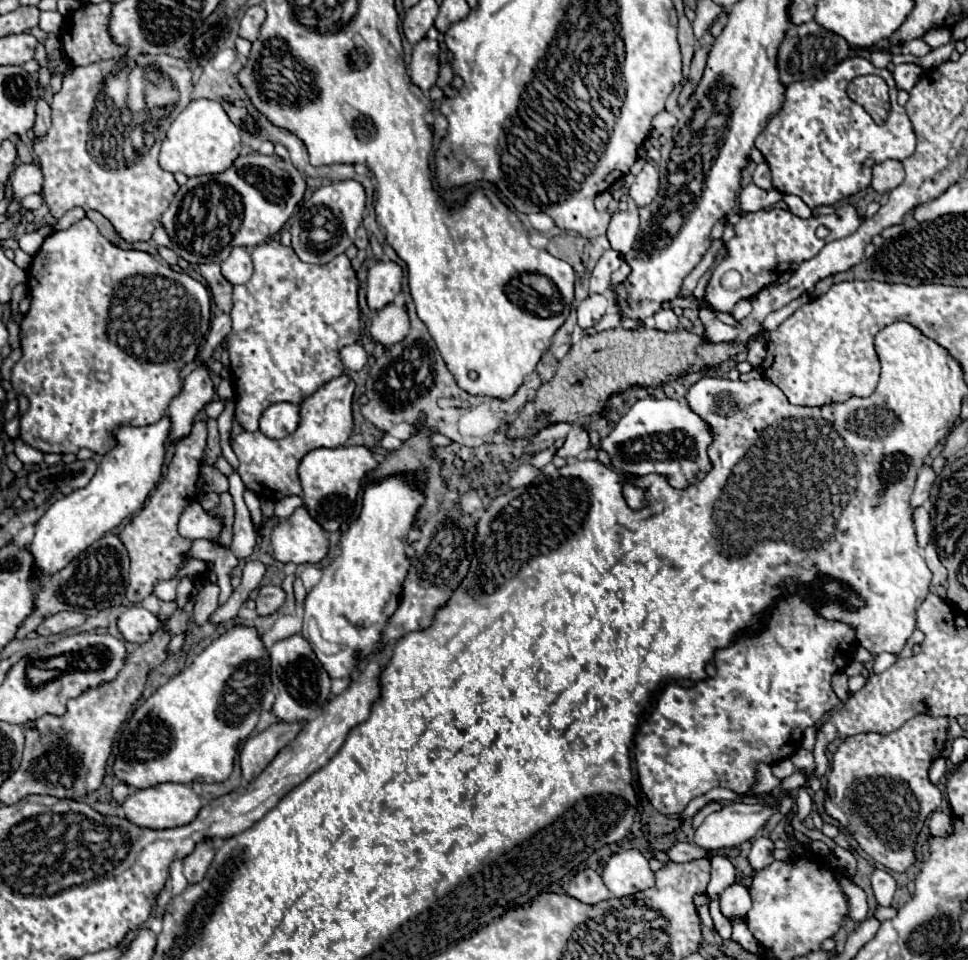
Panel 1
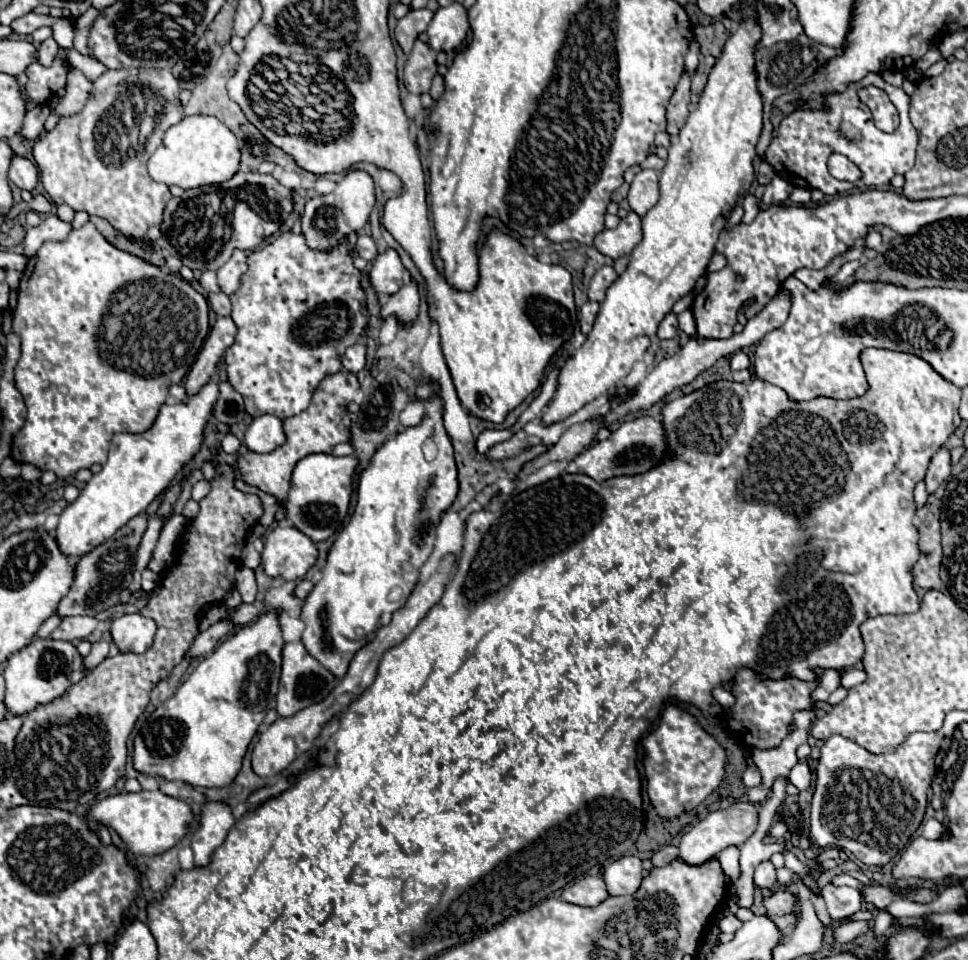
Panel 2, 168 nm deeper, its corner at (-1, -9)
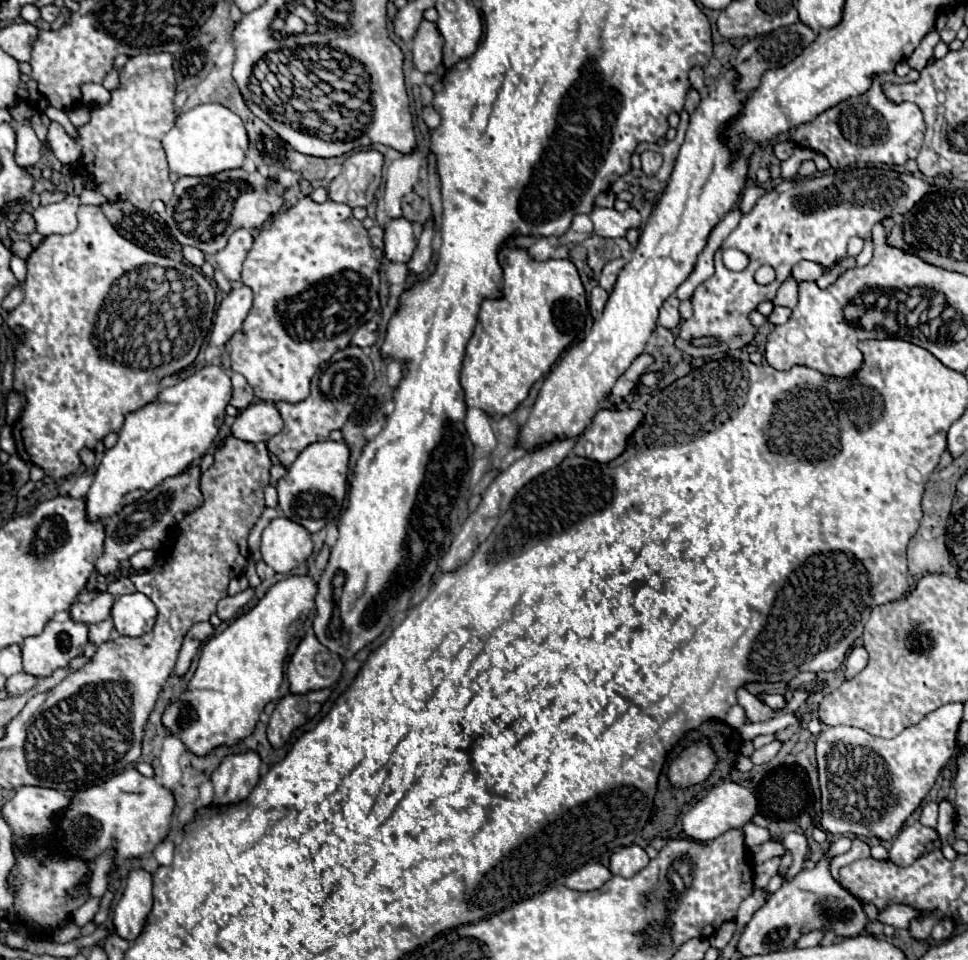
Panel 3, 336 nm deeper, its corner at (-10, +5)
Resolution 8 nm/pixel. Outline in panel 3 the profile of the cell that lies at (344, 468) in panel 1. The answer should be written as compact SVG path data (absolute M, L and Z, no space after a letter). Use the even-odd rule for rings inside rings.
M315 442L307 446L297 460L287 468L287 474L279 480L279 508L291 522L301 524L309 532L319 532L331 522L345 500L347 492L347 470L349 470L349 448L343 442Z

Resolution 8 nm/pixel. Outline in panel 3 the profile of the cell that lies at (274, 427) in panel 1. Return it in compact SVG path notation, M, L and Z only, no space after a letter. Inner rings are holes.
M257 402L241 410L231 426L231 434L243 442L269 442L283 428L283 420L273 402Z

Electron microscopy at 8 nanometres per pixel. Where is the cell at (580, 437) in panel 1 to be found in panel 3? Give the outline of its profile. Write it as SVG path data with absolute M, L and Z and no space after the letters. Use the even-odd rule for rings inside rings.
M643 353L640 357L636 358L627 371L623 374L623 378L626 380L637 380L654 362L654 358L652 355L648 353Z

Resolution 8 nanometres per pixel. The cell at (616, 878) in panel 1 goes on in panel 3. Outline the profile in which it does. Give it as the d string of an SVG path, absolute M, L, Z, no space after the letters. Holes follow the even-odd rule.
M625 846L611 854L609 870L613 874L619 874L623 878L631 878L639 870L643 870L649 864L649 856L641 846Z

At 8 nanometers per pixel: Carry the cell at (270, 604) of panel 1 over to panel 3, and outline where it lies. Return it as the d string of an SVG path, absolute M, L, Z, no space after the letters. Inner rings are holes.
M253 588L241 592L241 594L237 594L237 596L227 596L227 598L219 600L219 604L217 604L217 616L219 616L221 620L233 618L251 598L253 598Z

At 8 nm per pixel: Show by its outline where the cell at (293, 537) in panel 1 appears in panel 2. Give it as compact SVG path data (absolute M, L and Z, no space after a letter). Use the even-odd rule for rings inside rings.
M278 524L266 534L262 566L268 576L300 580L318 558L316 544L292 524Z

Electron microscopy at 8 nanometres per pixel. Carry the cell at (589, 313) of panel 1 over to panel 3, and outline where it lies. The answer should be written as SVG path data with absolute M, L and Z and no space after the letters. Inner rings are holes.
M595 286L595 288L591 290L591 294L589 294L589 308L591 308L593 318L599 318L599 316L601 316L607 298L609 298L609 294L607 294L601 286Z

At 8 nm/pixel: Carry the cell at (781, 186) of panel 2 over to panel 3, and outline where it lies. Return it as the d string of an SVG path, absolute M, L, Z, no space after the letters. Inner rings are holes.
M759 186L745 188L745 190L743 190L743 196L741 196L741 204L739 204L741 214L747 214L747 212L755 206L755 200L757 200L763 192L765 192L765 190L763 190L763 188L759 188Z

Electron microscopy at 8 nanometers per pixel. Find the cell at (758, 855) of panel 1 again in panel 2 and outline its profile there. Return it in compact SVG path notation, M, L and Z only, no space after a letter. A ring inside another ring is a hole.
M770 860L762 862L756 866L756 872L754 872L754 884L760 886L762 890L770 890L776 886L776 868L772 866Z

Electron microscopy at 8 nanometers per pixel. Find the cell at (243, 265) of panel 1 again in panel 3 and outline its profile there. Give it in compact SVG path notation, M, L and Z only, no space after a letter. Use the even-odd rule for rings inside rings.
M235 230L227 242L227 246L223 250L219 250L215 254L215 262L217 266L223 270L223 274L227 276L229 282L239 282L241 280L241 266L245 256L249 254L253 246L253 234L251 230Z

